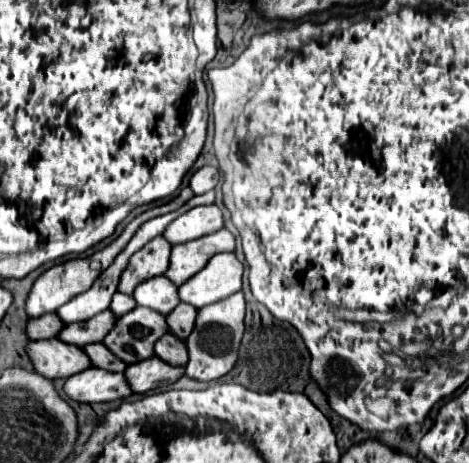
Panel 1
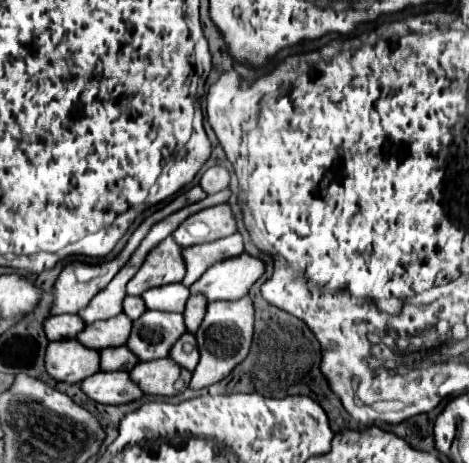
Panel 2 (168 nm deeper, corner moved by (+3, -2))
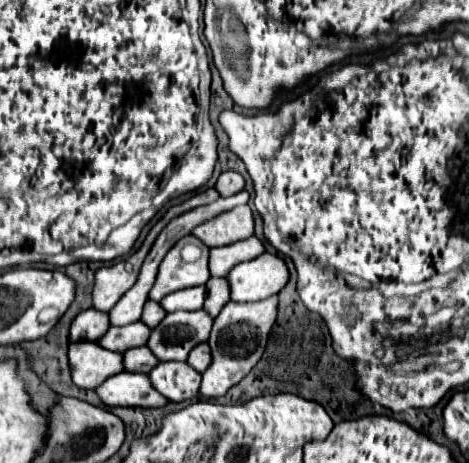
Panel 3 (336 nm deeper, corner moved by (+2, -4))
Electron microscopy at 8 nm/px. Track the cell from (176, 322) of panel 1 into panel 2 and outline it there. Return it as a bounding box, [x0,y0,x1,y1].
[184,294,208,332]

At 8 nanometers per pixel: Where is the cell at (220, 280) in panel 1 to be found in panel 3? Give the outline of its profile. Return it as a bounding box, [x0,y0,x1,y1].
[225,252,289,302]

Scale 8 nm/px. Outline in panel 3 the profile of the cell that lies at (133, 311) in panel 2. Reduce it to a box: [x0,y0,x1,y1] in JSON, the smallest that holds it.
[141,300,165,328]

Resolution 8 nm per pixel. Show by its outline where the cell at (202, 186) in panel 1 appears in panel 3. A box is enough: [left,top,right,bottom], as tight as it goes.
[215,170,245,196]

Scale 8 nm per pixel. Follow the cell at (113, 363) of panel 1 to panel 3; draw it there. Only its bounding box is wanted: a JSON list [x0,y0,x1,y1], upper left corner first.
[123,346,157,374]

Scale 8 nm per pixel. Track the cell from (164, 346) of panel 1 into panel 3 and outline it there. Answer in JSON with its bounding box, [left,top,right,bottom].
[189,344,211,372]

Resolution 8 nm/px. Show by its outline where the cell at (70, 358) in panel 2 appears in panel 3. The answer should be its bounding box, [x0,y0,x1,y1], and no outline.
[67,342,123,390]

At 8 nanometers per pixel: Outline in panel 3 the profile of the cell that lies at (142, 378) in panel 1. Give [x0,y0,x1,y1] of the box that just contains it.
[149,362,201,402]

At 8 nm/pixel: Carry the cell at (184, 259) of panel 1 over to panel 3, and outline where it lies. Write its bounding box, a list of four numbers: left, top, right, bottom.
[209,236,265,276]

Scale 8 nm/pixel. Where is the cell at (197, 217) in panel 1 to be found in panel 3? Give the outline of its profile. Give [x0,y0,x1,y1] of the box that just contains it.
[191,206,253,248]

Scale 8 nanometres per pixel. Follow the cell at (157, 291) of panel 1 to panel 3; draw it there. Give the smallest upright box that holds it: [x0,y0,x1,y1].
[159,286,205,312]

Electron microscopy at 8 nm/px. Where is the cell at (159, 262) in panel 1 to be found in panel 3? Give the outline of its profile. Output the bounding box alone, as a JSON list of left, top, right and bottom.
[149,236,209,302]

